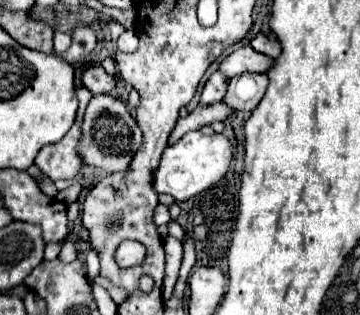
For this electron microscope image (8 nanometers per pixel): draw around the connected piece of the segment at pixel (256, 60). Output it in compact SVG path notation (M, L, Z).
M240 46L220 62L218 72L232 78L242 72L266 72L270 66L272 66L272 58L258 54L250 46Z

